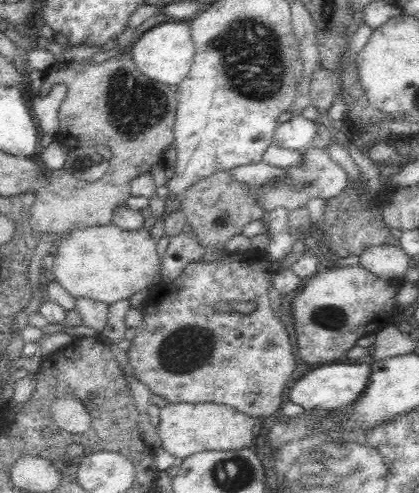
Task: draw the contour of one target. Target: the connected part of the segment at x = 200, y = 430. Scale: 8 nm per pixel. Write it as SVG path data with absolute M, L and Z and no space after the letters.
M167 403L160 408L158 435L160 446L182 461L199 451L241 450L253 446L256 418L227 405L215 403Z

